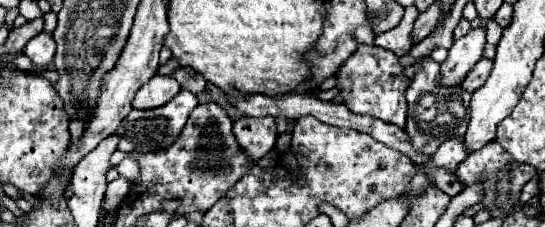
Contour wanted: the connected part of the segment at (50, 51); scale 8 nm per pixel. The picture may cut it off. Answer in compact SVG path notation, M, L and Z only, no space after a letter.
M42 31L40 35L36 35L34 39L28 41L28 45L24 47L24 53L32 59L34 65L38 67L46 67L48 63L52 63L54 53L56 53L56 43L52 39L50 33Z

